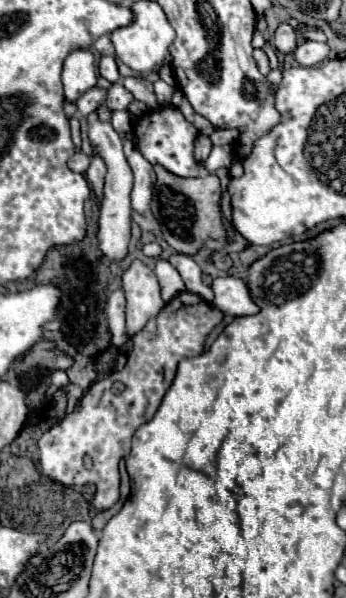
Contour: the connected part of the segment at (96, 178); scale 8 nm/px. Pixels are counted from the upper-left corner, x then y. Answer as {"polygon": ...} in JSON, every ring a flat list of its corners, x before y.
{"polygon":[[94,153,92,163,90,163,88,171,86,171,86,179,88,179,88,183,90,183,90,187,92,187,92,191,94,191,94,195,96,195,96,199,98,199,98,201,102,201,104,175,106,175,106,165,102,163,100,155,98,155,98,153]]}

